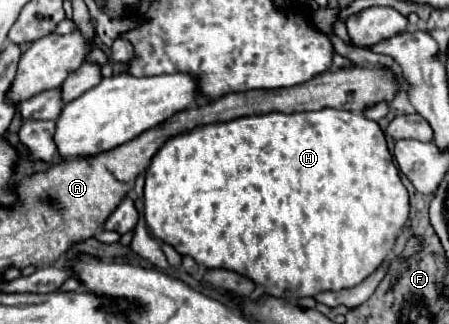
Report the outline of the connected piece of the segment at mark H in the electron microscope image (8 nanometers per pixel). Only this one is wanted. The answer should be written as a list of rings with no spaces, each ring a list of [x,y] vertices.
[[[323,108],[317,112],[295,112],[295,114],[257,114],[257,116],[241,116],[231,122],[217,122],[207,126],[197,126],[195,130],[177,134],[169,138],[147,168],[145,178],[145,192],[143,192],[143,216],[151,232],[171,244],[179,254],[191,256],[197,264],[207,268],[225,268],[239,274],[245,274],[257,284],[265,284],[269,294],[291,298],[291,296],[317,296],[327,290],[341,290],[351,288],[363,282],[363,278],[371,276],[381,262],[387,258],[395,244],[395,230],[401,230],[409,216],[409,194],[399,178],[399,170],[395,160],[387,148],[383,130],[377,122],[365,118],[359,112],[347,110],[333,110]]]

